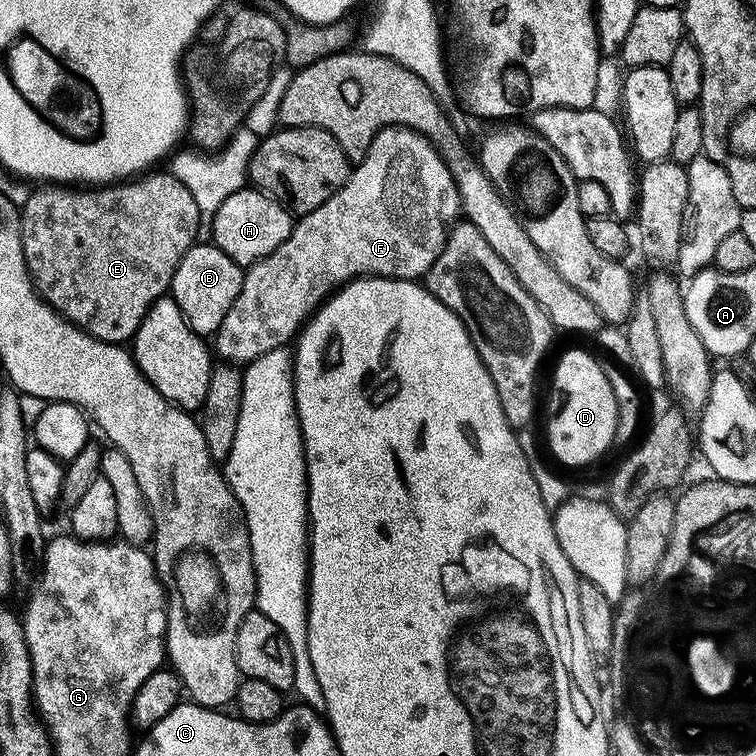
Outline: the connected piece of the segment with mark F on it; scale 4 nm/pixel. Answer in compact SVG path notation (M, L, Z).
M411 128L382 129L372 140L368 153L364 155L363 160L351 169L347 182L330 199L322 202L322 206L318 206L318 210L303 213L293 223L290 238L286 238L286 242L282 242L282 246L278 246L278 250L274 250L265 260L260 260L245 271L242 290L238 294L234 306L230 306L222 326L217 330L214 337L214 343L216 343L216 348L214 344L215 355L217 357L220 355L219 359L221 361L231 362L237 366L247 366L262 354L272 352L275 348L284 348L287 345L287 340L289 339L289 343L299 333L302 325L320 307L329 293L357 278L382 276L393 280L419 281L421 278L427 277L439 256L436 252L436 159L440 156L439 150L425 136L418 135Z

